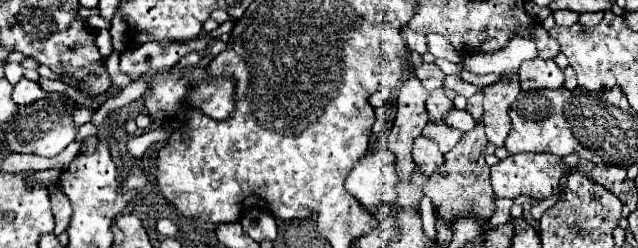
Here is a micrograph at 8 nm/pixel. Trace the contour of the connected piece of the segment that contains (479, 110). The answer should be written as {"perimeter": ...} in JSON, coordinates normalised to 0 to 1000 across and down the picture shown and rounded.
{"perimeter":[[[748,375],[741,383],[735,407],[732,407],[732,431],[729,431],[732,456],[738,456],[738,472],[745,488],[751,488],[757,472],[757,375]]]}

